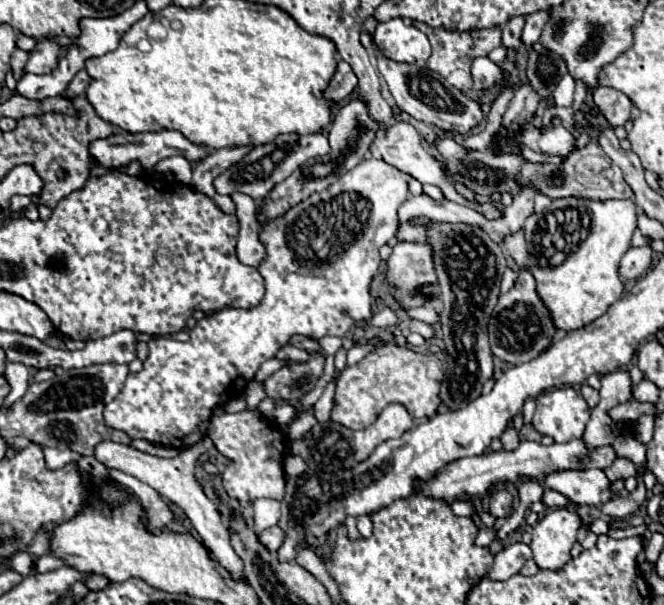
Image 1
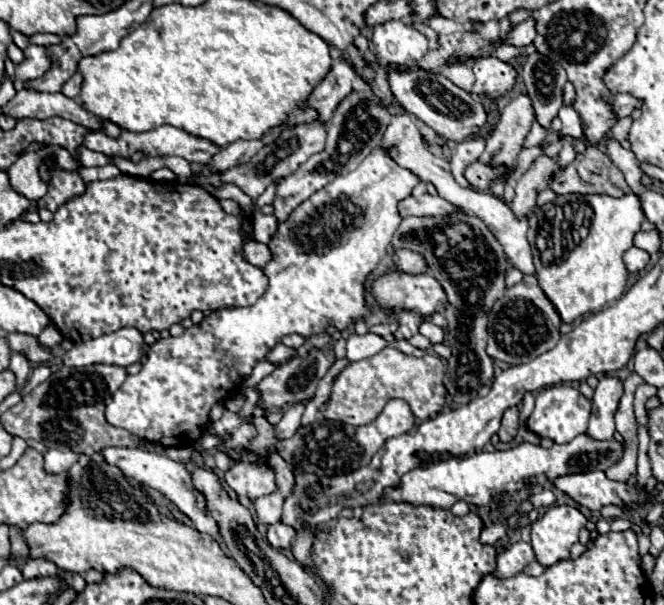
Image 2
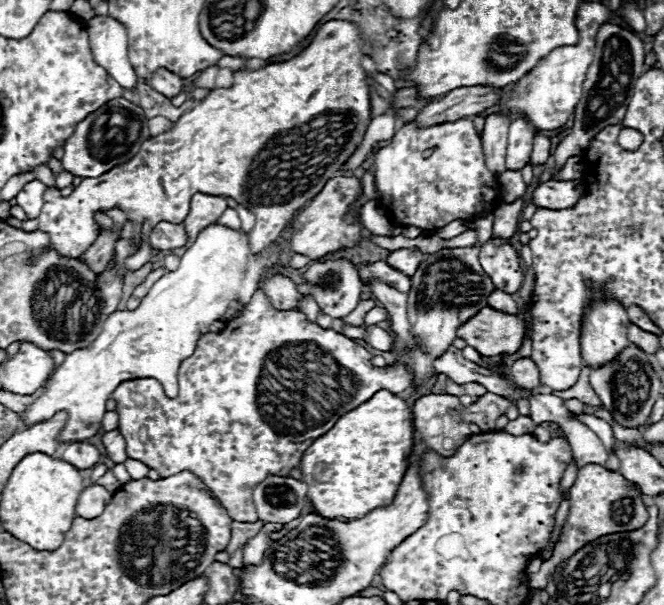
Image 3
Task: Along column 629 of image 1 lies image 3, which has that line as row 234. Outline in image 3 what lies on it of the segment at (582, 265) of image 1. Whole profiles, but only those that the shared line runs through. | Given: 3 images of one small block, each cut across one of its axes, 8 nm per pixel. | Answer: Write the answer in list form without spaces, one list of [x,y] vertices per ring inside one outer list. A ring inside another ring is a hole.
[[[222,224],[206,226],[184,256],[180,256],[180,266],[174,272],[166,272],[136,310],[114,312],[90,348],[66,356],[44,394],[26,414],[20,414],[24,426],[48,420],[56,412],[66,410],[68,422],[60,432],[60,440],[86,440],[102,428],[104,404],[116,386],[134,378],[154,378],[164,386],[168,398],[176,398],[178,368],[194,352],[198,338],[208,332],[212,322],[224,320],[232,300],[246,306],[264,272],[276,272],[278,262],[280,246],[270,244],[260,254],[252,254],[246,232]]]

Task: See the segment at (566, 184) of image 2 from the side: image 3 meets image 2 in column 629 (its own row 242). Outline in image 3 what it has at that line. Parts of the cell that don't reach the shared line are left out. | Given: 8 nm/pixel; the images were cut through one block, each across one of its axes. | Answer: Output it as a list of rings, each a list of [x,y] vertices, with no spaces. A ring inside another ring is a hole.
[[[194,194],[192,204],[190,204],[190,214],[184,220],[184,230],[188,230],[186,246],[190,246],[198,238],[202,228],[206,228],[208,224],[214,224],[226,208],[228,208],[228,204],[222,196]]]

